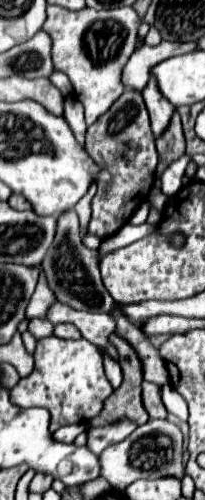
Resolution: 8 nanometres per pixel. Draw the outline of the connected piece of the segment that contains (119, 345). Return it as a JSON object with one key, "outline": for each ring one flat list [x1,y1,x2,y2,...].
{"outline":[[115,333,109,337,109,341,113,341,113,347,121,357,119,365,123,369,123,383,119,389,115,389,111,397,105,399,99,417,87,421,87,427,105,427,119,419,131,419,137,425,143,425,149,421,149,415,141,403,141,381,143,381,141,361,137,359,131,345,121,337,117,337]]}

